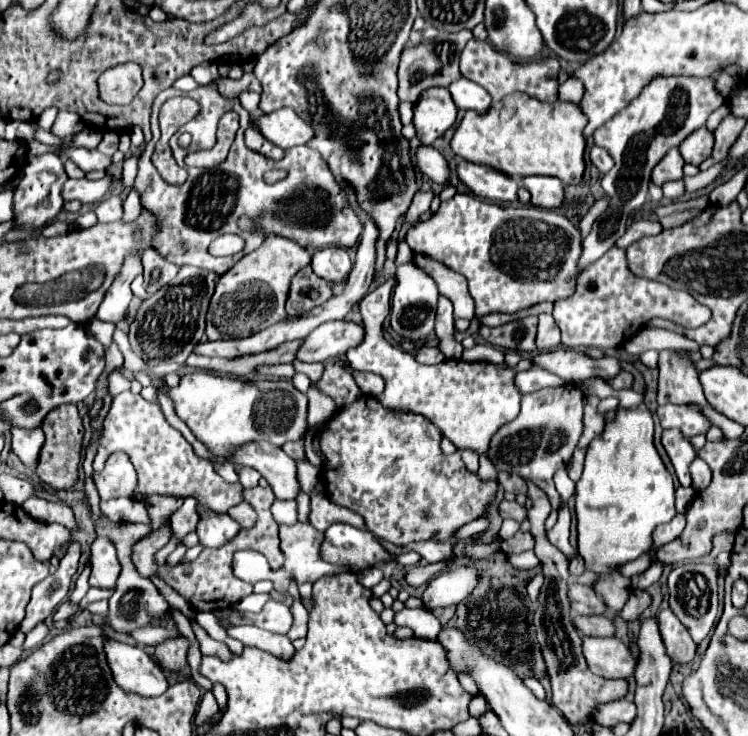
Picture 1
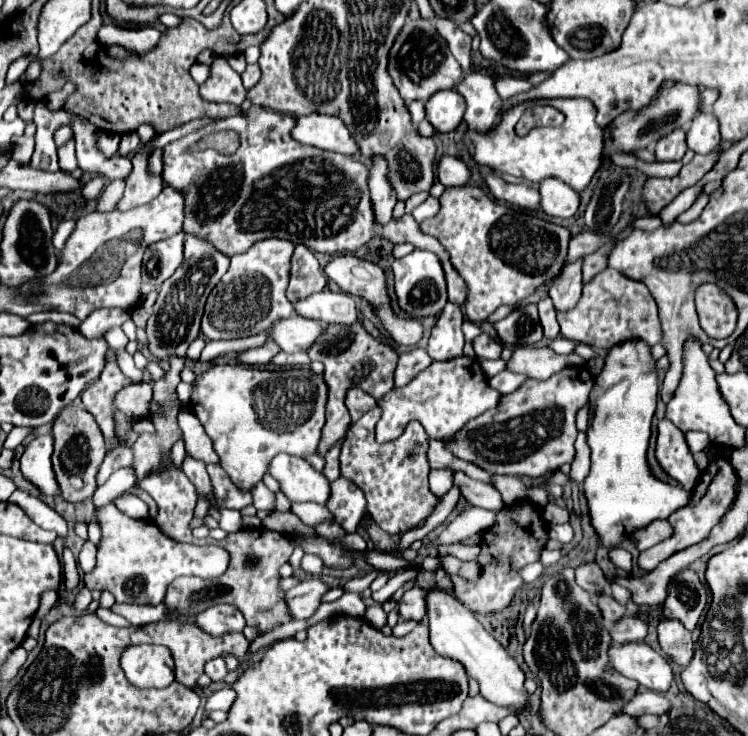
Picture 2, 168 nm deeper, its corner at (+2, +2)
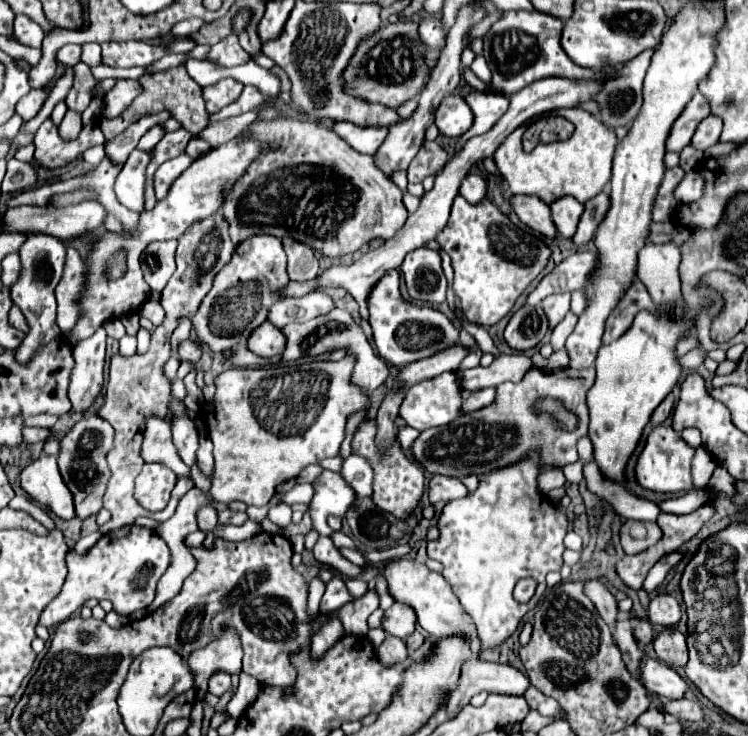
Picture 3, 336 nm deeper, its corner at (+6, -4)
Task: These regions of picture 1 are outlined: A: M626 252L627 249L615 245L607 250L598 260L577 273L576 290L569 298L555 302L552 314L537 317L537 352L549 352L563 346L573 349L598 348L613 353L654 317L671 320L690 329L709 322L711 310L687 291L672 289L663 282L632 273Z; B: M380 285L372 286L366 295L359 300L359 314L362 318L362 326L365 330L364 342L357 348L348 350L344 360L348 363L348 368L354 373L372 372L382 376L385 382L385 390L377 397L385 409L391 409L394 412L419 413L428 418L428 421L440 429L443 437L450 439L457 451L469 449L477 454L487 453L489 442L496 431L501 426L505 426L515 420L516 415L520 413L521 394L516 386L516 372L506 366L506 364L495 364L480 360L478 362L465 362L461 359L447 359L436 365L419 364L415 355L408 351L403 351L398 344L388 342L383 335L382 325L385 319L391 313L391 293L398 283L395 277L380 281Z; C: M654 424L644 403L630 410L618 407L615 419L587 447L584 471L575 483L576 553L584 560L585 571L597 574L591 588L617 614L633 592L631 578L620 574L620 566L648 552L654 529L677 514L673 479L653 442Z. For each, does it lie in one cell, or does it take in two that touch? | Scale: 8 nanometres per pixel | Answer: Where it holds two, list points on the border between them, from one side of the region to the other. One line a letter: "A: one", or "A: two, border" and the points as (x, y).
A: two, border (551, 314), (559, 330), (560, 343), (562, 345)
B: one
C: one

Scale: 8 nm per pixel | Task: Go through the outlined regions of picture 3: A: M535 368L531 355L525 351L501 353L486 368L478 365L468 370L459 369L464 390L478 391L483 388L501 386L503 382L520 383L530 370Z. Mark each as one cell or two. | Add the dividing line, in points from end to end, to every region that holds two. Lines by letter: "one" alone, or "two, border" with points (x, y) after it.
A: one

